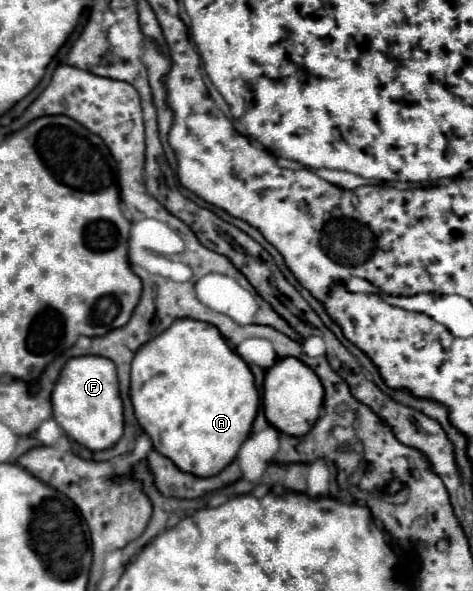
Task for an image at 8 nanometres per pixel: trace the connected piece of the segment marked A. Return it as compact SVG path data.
M192 318L174 320L170 328L136 352L132 360L130 398L136 420L152 438L154 448L168 456L178 468L196 476L216 476L236 458L242 442L250 436L260 404L250 366L230 348L216 326Z

